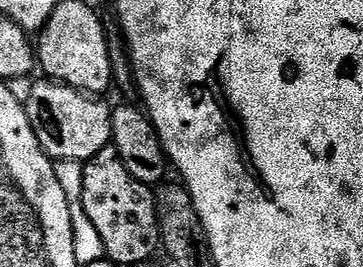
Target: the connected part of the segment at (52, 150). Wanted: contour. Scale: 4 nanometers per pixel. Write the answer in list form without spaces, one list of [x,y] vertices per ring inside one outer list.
[[[36,79],[33,80],[26,108],[38,143],[48,152],[53,162],[87,163],[91,157],[98,155],[98,151],[112,144],[113,106],[107,105],[99,96],[80,93],[60,81]]]

